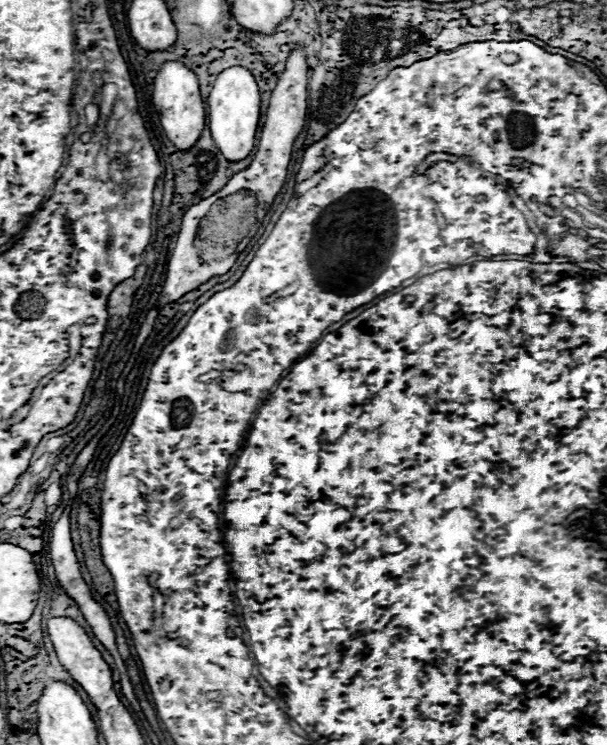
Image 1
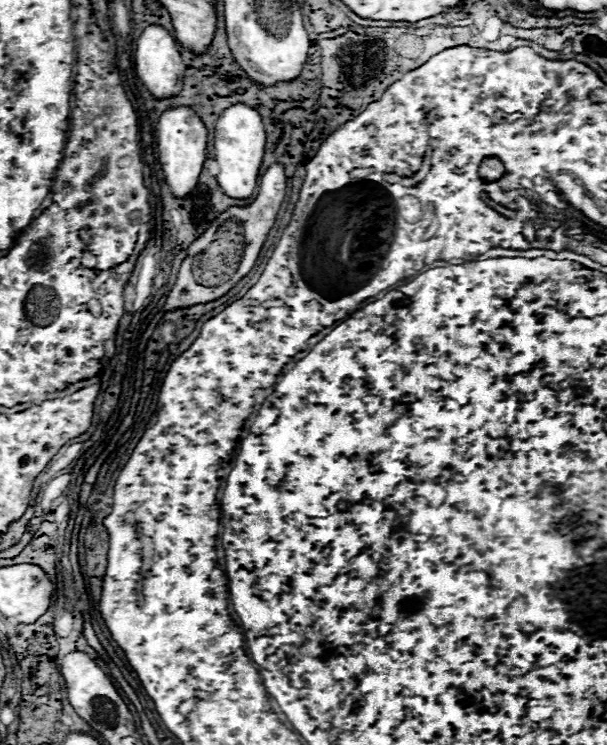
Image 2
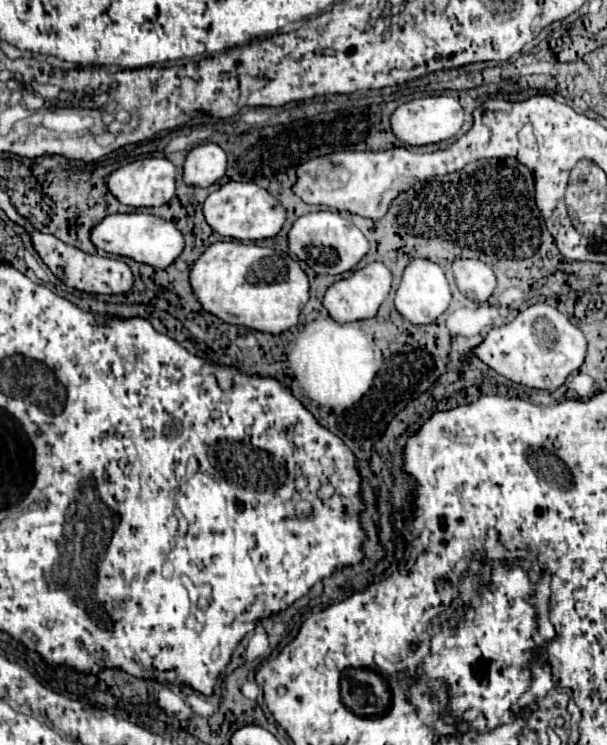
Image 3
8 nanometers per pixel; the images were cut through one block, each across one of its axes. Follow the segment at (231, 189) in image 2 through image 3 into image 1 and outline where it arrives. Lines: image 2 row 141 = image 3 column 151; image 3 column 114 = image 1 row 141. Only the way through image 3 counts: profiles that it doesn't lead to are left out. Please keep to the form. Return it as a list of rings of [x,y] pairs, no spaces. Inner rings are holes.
[[[240,66],[226,68],[218,74],[214,88],[208,96],[208,128],[212,132],[214,144],[228,162],[244,160],[256,142],[256,128],[260,122],[260,90],[254,76]]]

